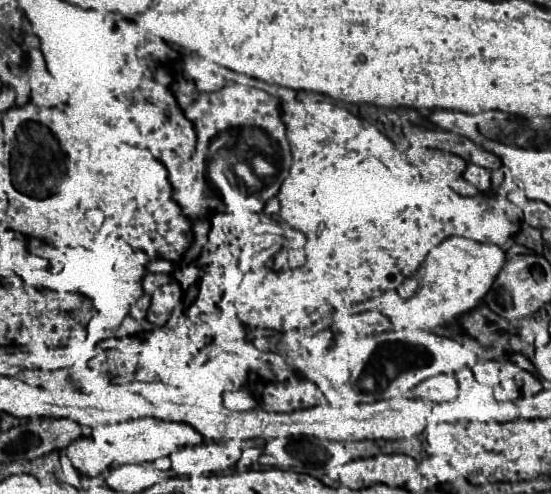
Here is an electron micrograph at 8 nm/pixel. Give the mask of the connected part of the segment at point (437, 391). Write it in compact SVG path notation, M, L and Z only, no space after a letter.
M436 375L426 379L424 383L420 383L414 393L418 397L426 395L426 399L430 401L452 401L458 395L458 383L452 375Z

